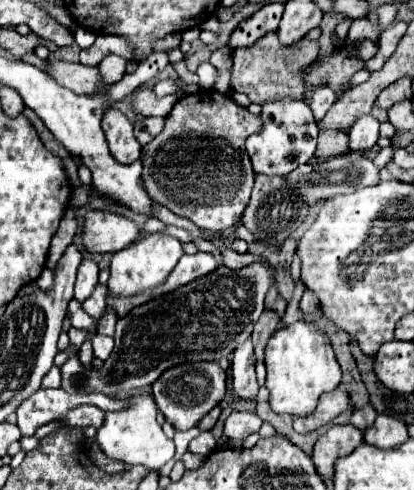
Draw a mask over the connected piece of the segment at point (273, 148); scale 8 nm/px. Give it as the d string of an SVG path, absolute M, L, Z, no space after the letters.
M282 99L282 101L266 103L262 107L260 117L262 117L260 133L250 135L246 141L246 151L252 159L252 167L256 173L270 175L270 177L274 177L274 175L286 177L296 167L308 163L314 157L318 125L314 121L310 107L304 101Z

